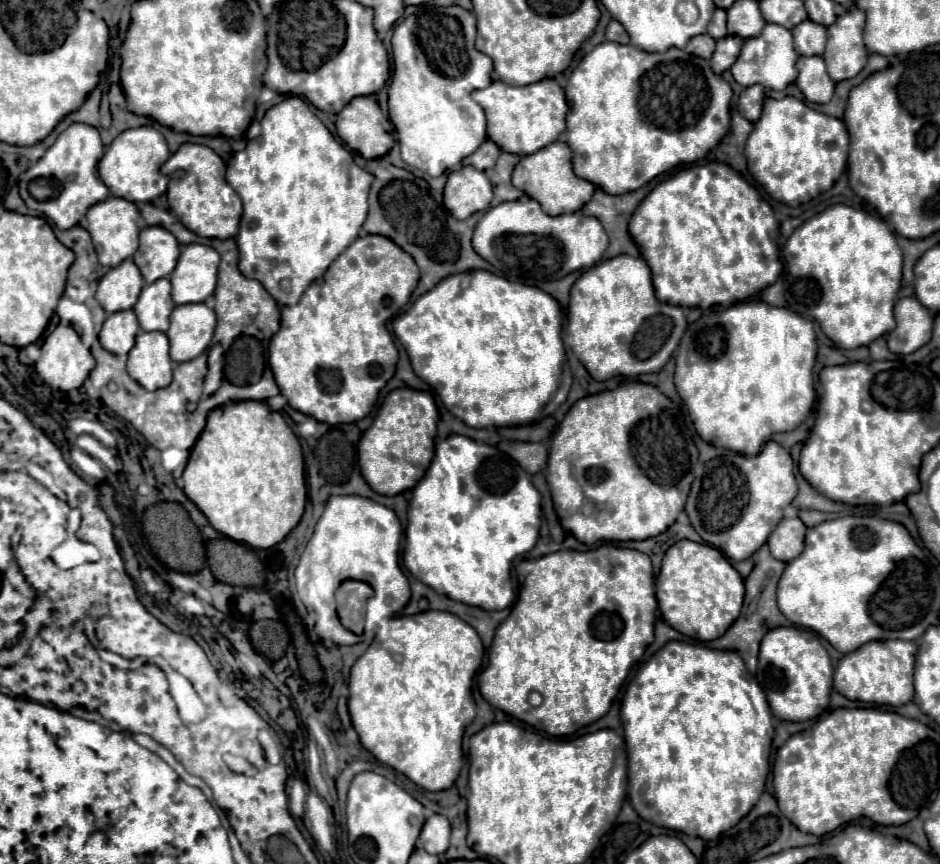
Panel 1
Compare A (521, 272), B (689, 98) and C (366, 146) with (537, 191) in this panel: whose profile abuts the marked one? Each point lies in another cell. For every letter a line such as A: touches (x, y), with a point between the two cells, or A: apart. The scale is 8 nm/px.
A: touches (545, 211)
B: touches (572, 164)
C: apart

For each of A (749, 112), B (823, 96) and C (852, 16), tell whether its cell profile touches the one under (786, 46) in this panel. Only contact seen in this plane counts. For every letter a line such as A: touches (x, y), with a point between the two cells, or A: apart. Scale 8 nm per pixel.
A: touches (755, 84)
B: touches (796, 69)
C: apart

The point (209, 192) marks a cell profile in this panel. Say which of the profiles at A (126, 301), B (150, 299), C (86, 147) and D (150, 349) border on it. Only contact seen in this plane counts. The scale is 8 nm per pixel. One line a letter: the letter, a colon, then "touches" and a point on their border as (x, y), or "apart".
A: apart
B: apart
C: apart
D: apart

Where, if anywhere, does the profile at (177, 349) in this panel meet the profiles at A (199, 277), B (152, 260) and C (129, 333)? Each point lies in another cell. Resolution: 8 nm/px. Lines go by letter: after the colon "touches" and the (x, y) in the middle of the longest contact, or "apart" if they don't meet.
A: touches (198, 302)
B: apart
C: apart

